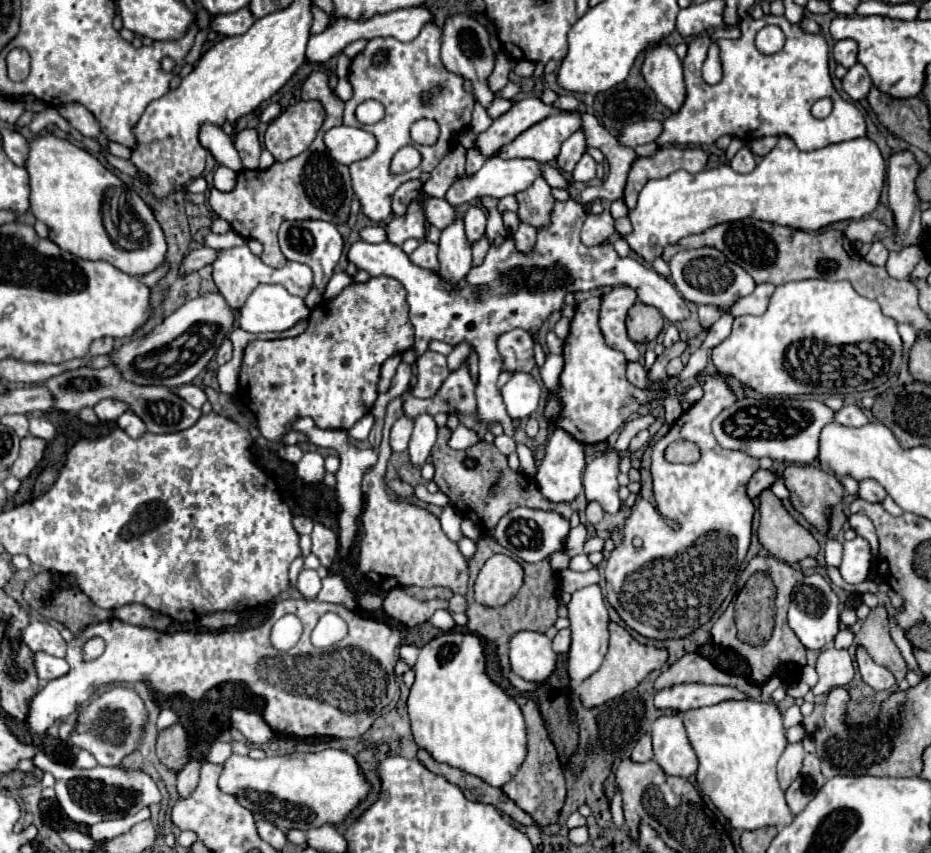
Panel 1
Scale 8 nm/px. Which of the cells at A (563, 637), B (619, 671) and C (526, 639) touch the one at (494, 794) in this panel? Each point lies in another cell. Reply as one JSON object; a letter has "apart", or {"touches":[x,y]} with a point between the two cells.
{"A":"apart","B":"apart","C":"apart"}

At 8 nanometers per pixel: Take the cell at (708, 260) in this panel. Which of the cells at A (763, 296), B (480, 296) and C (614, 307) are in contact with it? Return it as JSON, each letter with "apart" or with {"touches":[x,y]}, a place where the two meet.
{"A":{"touches":[742,297]},"B":{"touches":[677,289]},"C":"apart"}

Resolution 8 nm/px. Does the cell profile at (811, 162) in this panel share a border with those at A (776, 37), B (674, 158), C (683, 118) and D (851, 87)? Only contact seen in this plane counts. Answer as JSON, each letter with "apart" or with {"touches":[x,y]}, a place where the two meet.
{"A":"apart","B":{"touches":[665,177]},"C":{"touches":[820,147]},"D":"apart"}

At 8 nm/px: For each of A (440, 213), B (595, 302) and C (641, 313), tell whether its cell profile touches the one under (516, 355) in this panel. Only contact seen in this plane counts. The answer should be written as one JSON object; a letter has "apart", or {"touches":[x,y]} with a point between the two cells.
{"A":"apart","B":"apart","C":"apart"}

